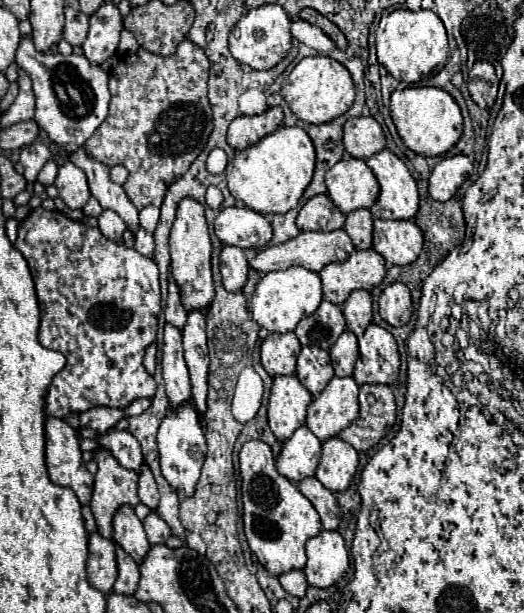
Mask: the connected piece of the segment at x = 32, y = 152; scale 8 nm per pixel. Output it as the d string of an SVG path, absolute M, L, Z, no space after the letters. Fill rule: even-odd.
M32 142L30 146L24 146L22 148L22 154L20 154L20 164L24 166L24 178L34 182L40 168L50 160L50 150L46 144L42 142Z

